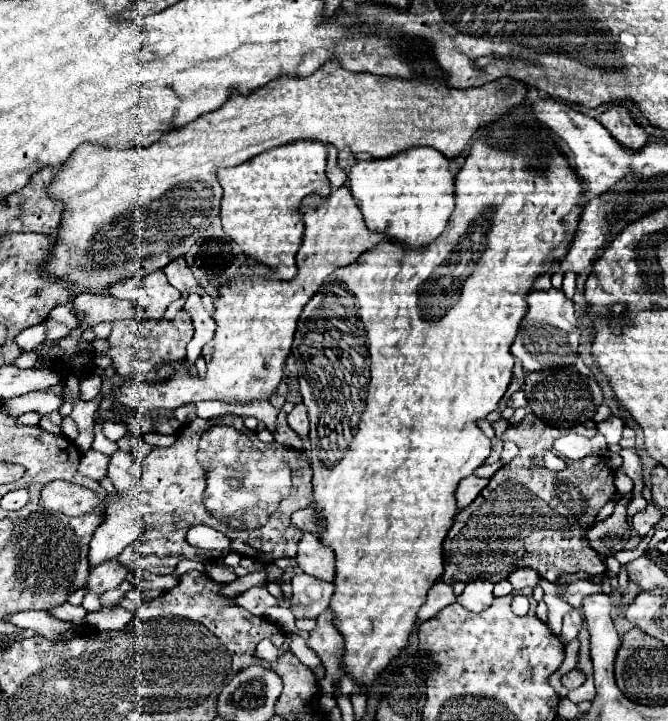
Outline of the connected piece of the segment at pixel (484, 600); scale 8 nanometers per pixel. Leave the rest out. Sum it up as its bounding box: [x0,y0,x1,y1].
[456,579,494,613]

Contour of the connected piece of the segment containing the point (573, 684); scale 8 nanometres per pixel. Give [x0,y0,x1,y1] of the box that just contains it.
[562,669,586,689]

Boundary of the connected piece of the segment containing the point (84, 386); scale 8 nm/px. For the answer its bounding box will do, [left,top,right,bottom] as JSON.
[80,373,100,399]

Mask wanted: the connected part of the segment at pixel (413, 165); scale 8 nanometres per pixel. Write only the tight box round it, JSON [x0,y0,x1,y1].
[346,147,454,249]

